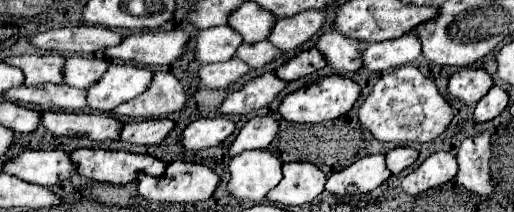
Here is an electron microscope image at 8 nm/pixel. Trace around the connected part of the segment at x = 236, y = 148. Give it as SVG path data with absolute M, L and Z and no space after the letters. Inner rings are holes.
M256 116L244 124L236 140L228 146L228 156L236 156L244 150L266 148L274 140L276 132L278 132L278 120L270 116Z

